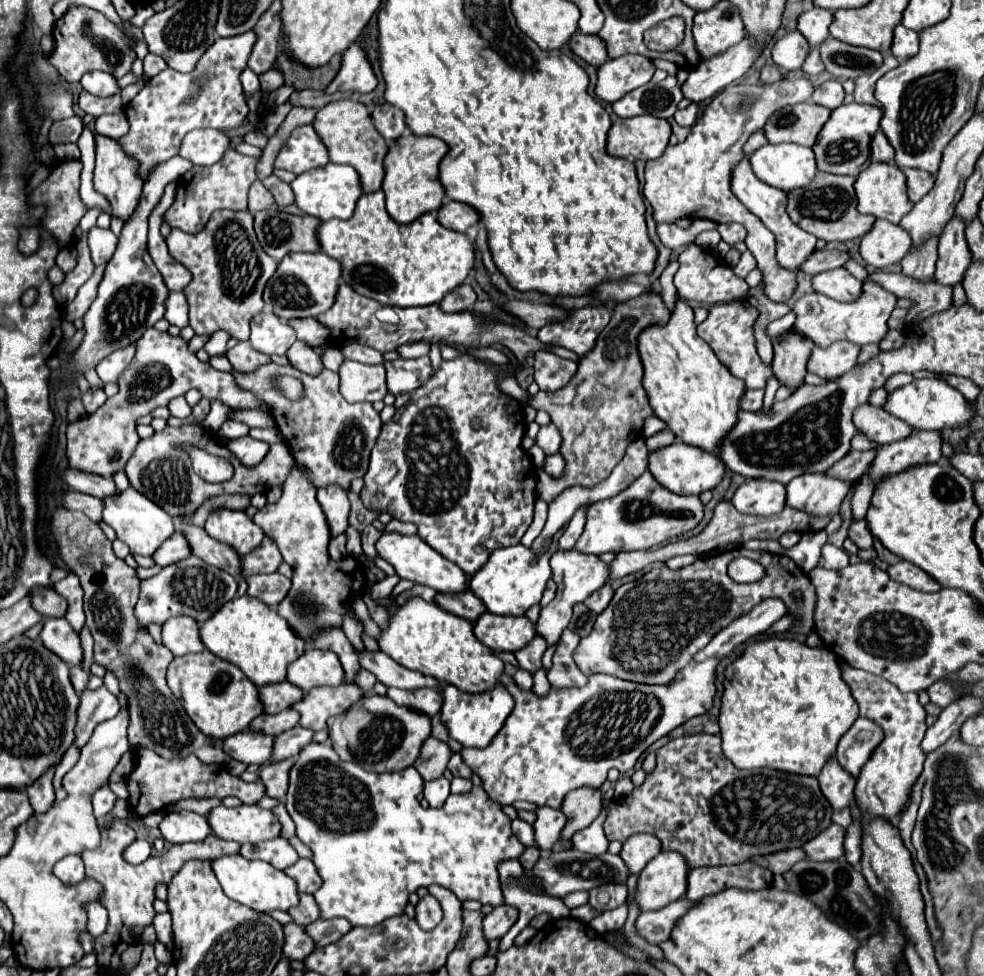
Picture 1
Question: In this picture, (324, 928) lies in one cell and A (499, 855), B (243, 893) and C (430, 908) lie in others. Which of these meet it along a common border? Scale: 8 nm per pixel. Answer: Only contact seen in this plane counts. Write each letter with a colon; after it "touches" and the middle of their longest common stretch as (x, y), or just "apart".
A: touches (339, 916)
B: apart
C: apart

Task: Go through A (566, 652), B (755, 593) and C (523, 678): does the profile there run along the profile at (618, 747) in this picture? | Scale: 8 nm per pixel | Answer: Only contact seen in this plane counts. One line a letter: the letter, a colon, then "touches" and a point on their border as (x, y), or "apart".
A: touches (572, 686)
B: touches (696, 652)
C: touches (519, 686)

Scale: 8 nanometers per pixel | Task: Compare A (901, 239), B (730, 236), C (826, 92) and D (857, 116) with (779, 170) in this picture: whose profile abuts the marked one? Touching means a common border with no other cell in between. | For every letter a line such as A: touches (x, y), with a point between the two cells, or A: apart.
A: apart
B: apart
C: apart
D: touches (814, 159)

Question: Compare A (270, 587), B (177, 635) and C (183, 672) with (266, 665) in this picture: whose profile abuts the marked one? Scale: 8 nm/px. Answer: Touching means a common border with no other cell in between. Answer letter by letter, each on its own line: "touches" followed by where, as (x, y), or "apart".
A: touches (261, 601)
B: touches (200, 637)
C: touches (233, 664)

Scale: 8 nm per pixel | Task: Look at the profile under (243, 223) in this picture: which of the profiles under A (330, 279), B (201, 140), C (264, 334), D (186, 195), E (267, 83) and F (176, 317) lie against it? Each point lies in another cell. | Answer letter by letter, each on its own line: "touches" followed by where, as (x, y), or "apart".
A: touches (265, 285)
B: apart
C: touches (250, 323)
D: touches (188, 232)
E: apart
F: touches (188, 307)

